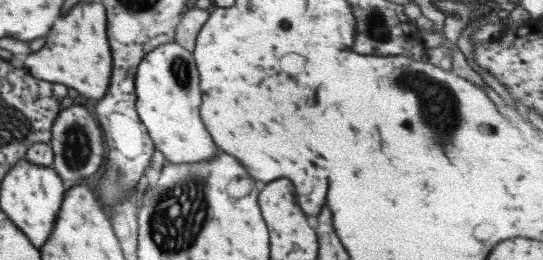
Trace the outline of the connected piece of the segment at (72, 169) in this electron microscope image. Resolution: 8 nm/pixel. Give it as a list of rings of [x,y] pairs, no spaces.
[[[72,104],[57,111],[56,118],[51,123],[50,149],[53,153],[51,167],[59,175],[65,187],[77,185],[81,179],[93,175],[102,163],[104,148],[102,131],[87,109],[79,104]]]

